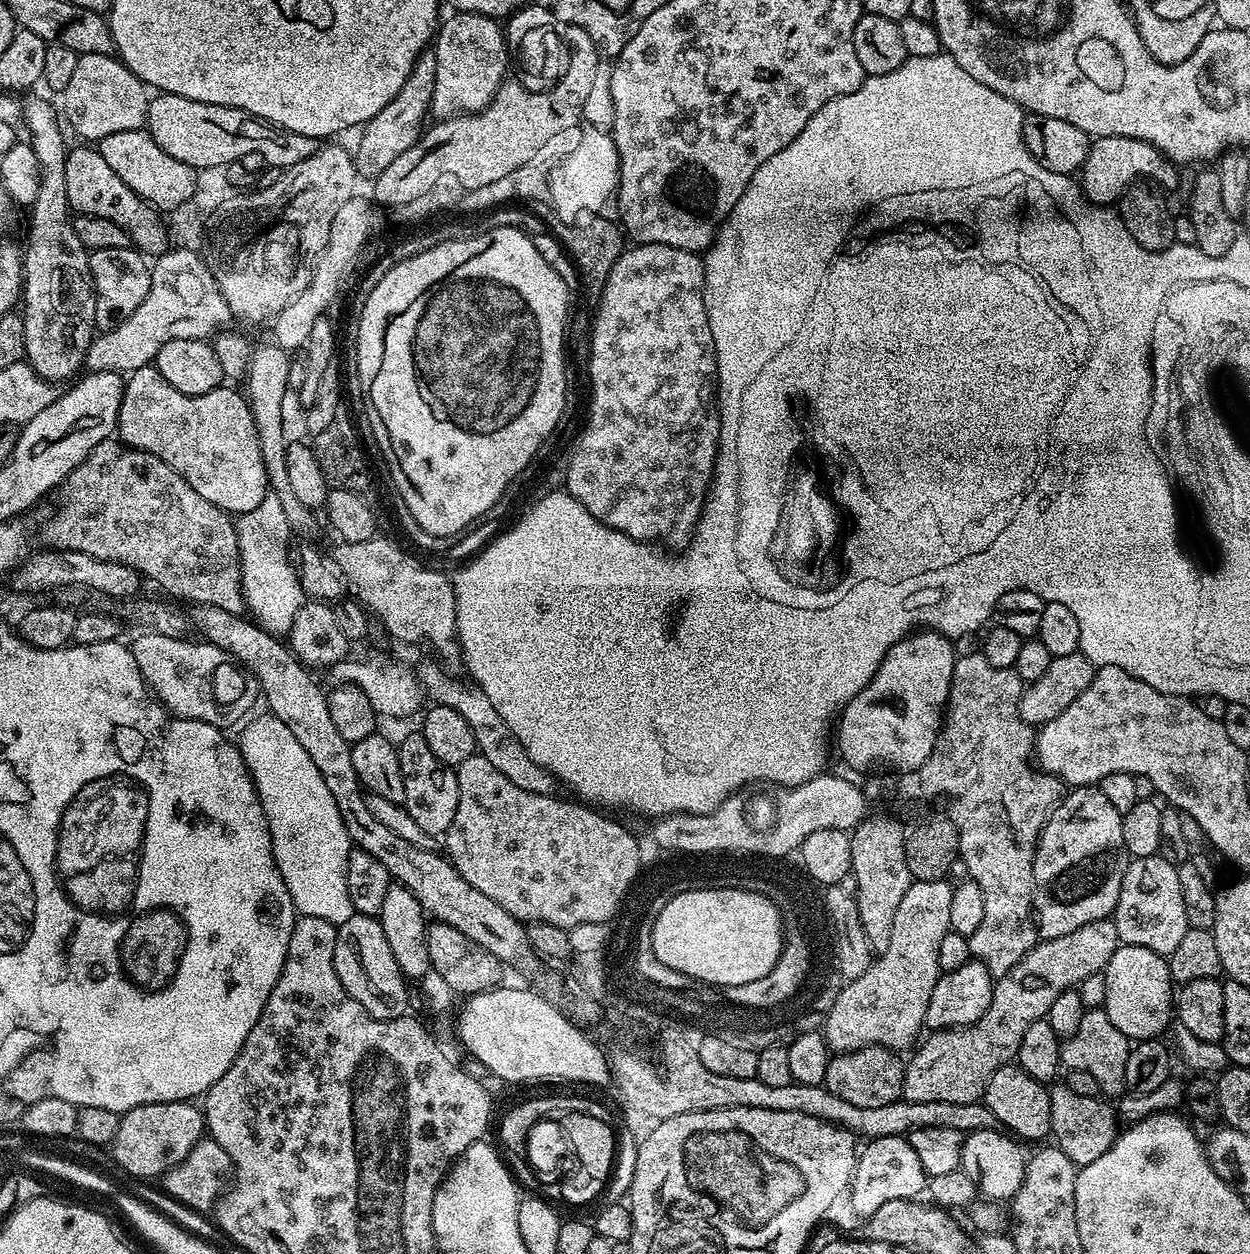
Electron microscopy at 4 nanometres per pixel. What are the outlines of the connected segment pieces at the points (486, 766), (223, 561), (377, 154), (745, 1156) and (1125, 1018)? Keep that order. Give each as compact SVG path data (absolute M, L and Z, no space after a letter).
M479 754L466 758L466 762L455 765L454 771L458 778L458 810L454 814L454 822L448 827L443 837L442 844L448 847L446 850L448 860L458 870L458 874L462 874L462 878L466 878L470 886L474 886L474 890L482 890L486 898L494 898L494 902L498 902L498 906L502 906L502 910L509 912L515 920L549 924L569 930L582 926L583 923L609 923L612 920L611 916L616 911L618 913L621 911L620 893L624 892L625 884L628 884L633 872L636 872L636 846L640 840L632 835L633 833L628 828L620 831L621 821L619 819L611 820L610 817L603 816L600 812L591 812L588 808L575 808L572 804L563 804L562 801L556 800L555 795L543 796L522 790L522 786L514 786L514 782L510 782L510 778L502 774L502 770L497 770L491 762L486 762L486 758Z
M116 438L103 440L58 486L56 513L44 524L49 549L81 552L135 568L141 577L161 584L166 591L189 605L218 606L237 614L245 611L240 575L240 543L233 517L214 502L206 502L182 474L149 452L129 448Z
M426 50L416 60L410 78L402 86L396 97L383 108L374 118L363 125L360 141L354 147L357 177L375 178L384 173L386 168L400 154L406 154L416 144L421 143L422 133L425 131L424 119L429 119L432 99L434 98L434 82L436 81L436 53Z
M708 1136L708 1138L696 1138L690 1144L690 1158L696 1164L702 1166L702 1178L708 1184L708 1190L716 1196L722 1196L726 1202L726 1210L736 1210L738 1222L750 1220L750 1224L758 1224L758 1214L776 1214L792 1196L796 1196L802 1190L802 1180L798 1172L782 1162L772 1162L768 1156L762 1158L754 1150L754 1166L752 1166L752 1148L750 1144L736 1136Z
M1126 944L1117 948L1102 972L1106 998L1102 1012L1125 1036L1133 1041L1159 1037L1160 1031L1174 1020L1174 983L1169 961L1146 946Z

